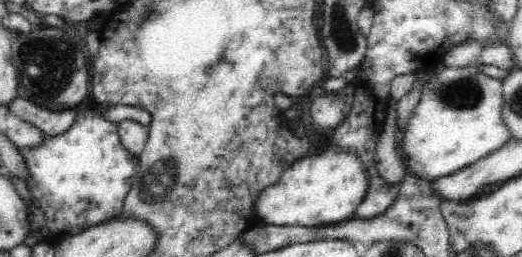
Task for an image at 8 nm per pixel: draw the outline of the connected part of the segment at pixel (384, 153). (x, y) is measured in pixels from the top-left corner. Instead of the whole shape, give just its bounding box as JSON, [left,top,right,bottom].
[375,98,405,184]

